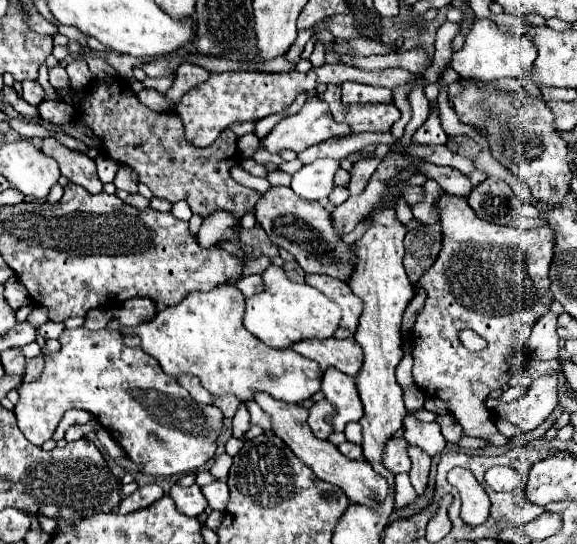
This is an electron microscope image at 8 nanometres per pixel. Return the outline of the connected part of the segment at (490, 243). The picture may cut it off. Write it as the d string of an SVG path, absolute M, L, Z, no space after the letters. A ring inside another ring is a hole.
M443 193L435 207L439 211L443 247L433 267L419 279L419 285L427 293L427 299L413 325L413 381L417 387L431 391L431 397L445 401L449 413L463 427L465 435L485 439L491 447L501 447L509 439L497 431L495 415L491 409L485 407L485 401L493 389L501 389L505 383L509 383L511 373L517 371L515 355L519 355L519 349L525 347L535 321L543 317L553 303L547 275L553 257L553 231L549 229L549 225L543 225L539 229L515 229L485 223L473 213L467 199L461 195ZM527 273L533 281L533 287L529 291ZM467 327L477 331L487 341L485 349L469 351L461 345L457 335L461 329Z

